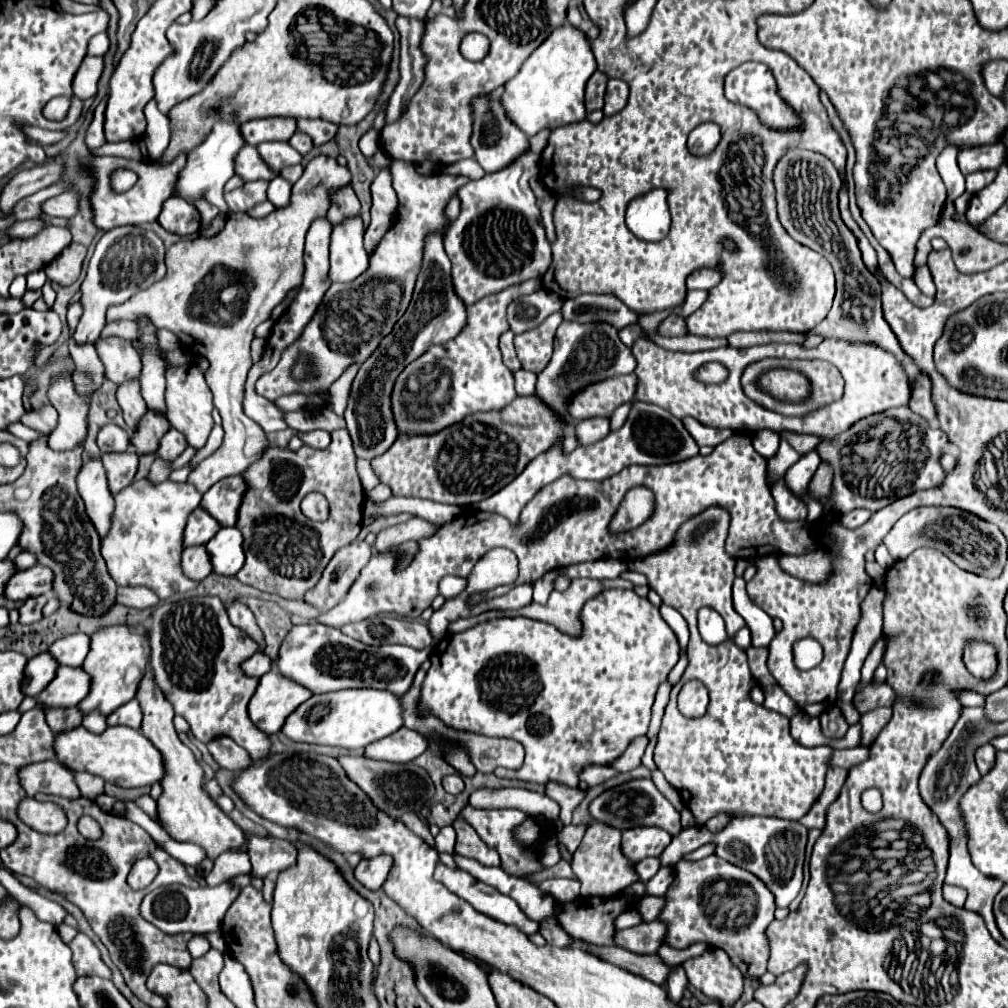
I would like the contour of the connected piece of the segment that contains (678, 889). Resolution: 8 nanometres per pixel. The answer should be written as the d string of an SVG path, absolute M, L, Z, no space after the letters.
M708 856L696 862L680 860L674 866L674 882L664 894L664 900L666 904L660 910L658 920L666 924L666 936L664 936L666 946L684 950L690 948L692 944L706 942L712 948L724 950L730 956L730 960L742 970L744 978L752 978L754 982L760 980L760 976L766 972L766 960L768 960L768 942L764 930L774 920L776 906L772 892L768 892L768 888L754 874L734 864L728 864L716 856Z

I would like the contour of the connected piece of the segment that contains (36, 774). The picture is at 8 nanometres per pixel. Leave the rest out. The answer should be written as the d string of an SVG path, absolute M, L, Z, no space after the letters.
M58 760L36 762L20 772L20 782L30 796L44 792L64 798L78 798L78 786L74 780L74 770L60 764Z

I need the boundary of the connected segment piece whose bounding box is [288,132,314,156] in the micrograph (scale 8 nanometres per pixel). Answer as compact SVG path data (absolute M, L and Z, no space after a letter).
M294 132L294 136L288 140L288 144L290 144L294 150L298 150L302 156L308 154L308 152L312 150L312 146L314 146L312 140L310 140L308 136L304 136L302 132Z

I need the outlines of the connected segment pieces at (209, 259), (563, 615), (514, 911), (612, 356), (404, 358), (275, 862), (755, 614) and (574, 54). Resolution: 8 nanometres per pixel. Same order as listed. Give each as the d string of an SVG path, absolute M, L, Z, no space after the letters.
M328 156L312 158L302 178L294 184L288 206L264 218L228 214L224 230L216 236L176 242L166 252L168 274L164 280L108 310L108 322L122 318L136 320L140 314L146 314L156 328L174 332L186 354L202 354L210 362L206 384L222 416L224 442L188 476L188 482L196 486L200 494L218 480L240 474L268 446L264 430L242 410L244 382L252 366L250 342L254 338L254 328L270 318L286 292L302 284L304 236L316 216L326 216L328 192L340 186L344 186L344 166Z
M574 578L570 588L566 592L552 590L546 606L532 602L530 606L518 610L518 612L506 612L504 616L526 616L534 620L548 622L556 626L560 632L568 636L580 636L582 634L582 620L580 612L588 600L602 594L606 590L604 580L596 578Z
M438 864L436 880L440 880L446 888L450 888L450 892L470 902L478 912L488 914L490 918L496 918L504 924L514 924L528 936L538 932L538 924L530 920L512 898L496 892L496 888L476 880L472 874L454 872L444 864Z
M562 322L558 326L554 338L554 354L542 372L538 372L536 396L546 404L552 412L566 416L572 398L590 384L606 380L610 376L632 374L636 368L636 360L628 346L624 346L618 338L618 330L610 324L568 324Z
M430 232L424 242L426 244L424 244L422 270L418 274L414 294L406 314L396 322L394 330L380 342L380 348L376 348L374 356L360 366L356 380L352 384L352 392L344 416L358 458L372 460L384 454L398 436L394 414L392 414L392 388L398 374L410 362L420 358L430 346L452 340L466 324L466 306L452 292L450 260L442 244L442 234Z
M248 834L248 856L252 860L254 876L266 878L294 866L298 854L296 848L286 840Z
M742 576L734 580L732 598L734 598L734 610L746 620L746 626L752 632L752 646L768 646L776 634L772 618L748 598L746 580Z
M564 24L556 28L522 64L522 70L506 82L502 104L510 120L514 120L526 136L534 136L542 128L558 128L584 120L584 86L594 72L596 60L586 34L572 24Z

